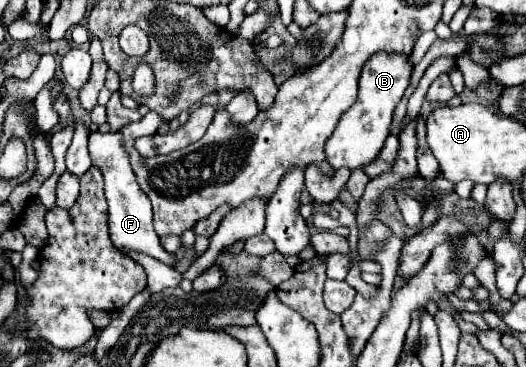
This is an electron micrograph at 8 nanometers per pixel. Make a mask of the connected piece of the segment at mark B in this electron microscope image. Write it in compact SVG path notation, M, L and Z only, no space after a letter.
M379 51L379 55L373 55L363 65L363 71L359 77L357 101L341 115L339 125L335 127L335 131L325 143L325 155L333 167L361 169L363 165L377 159L389 135L393 111L401 101L405 89L409 87L411 71L413 71L413 65L409 61L409 55L387 55L387 51Z

